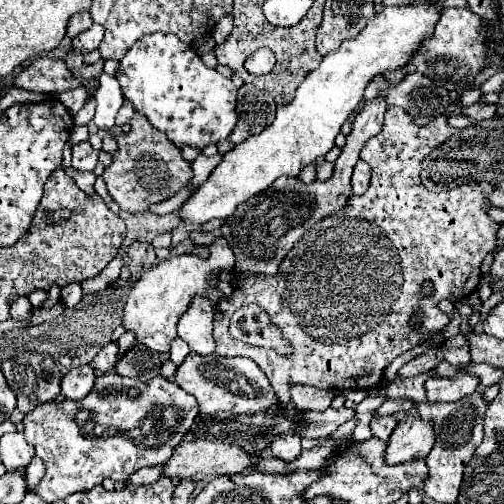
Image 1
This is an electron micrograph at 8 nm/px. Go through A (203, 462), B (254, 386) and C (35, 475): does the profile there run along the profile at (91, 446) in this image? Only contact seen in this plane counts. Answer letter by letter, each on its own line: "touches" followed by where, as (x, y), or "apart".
A: touches (173, 453)
B: touches (189, 394)
C: touches (44, 469)

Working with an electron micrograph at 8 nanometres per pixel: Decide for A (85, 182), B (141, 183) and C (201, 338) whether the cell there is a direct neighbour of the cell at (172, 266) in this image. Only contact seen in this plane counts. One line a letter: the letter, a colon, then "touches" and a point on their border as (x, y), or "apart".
A: apart
B: apart
C: touches (187, 307)

